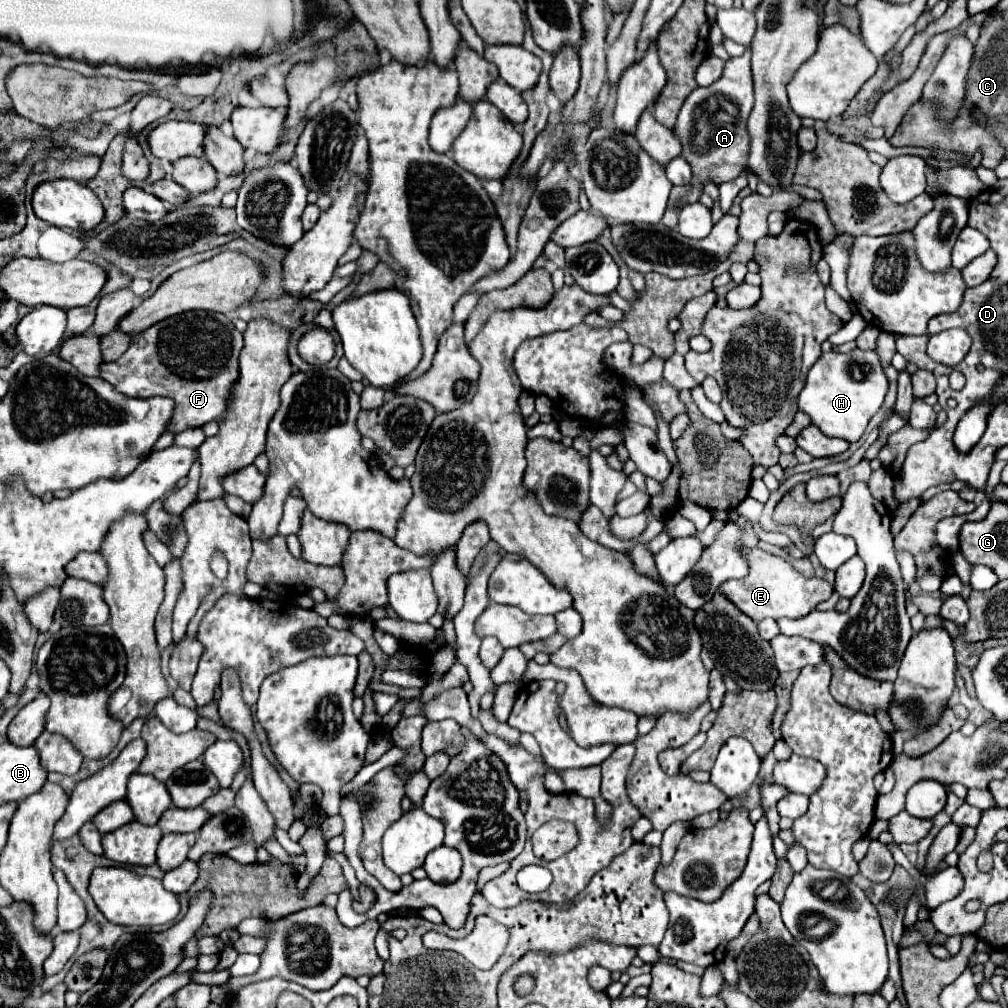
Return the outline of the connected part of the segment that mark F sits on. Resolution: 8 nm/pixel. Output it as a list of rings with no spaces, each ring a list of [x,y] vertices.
[[[187,311],[169,319],[155,323],[153,327],[145,329],[143,333],[133,335],[131,347],[127,353],[113,361],[101,365],[101,377],[109,381],[119,393],[129,398],[149,399],[155,396],[171,397],[175,399],[175,415],[169,425],[169,431],[181,433],[191,427],[203,427],[211,421],[221,421],[223,413],[227,411],[227,397],[231,397],[231,385],[239,379],[239,353],[243,349],[243,335],[235,329],[231,319],[223,313],[211,311]]]

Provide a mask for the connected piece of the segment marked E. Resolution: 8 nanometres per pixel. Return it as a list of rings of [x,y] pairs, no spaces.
[[[747,549],[745,559],[749,563],[749,575],[743,579],[733,579],[723,583],[721,593],[735,603],[747,617],[751,617],[755,623],[759,623],[765,617],[771,619],[781,619],[781,617],[789,617],[789,619],[799,619],[805,617],[807,613],[811,613],[815,609],[817,603],[827,601],[833,593],[833,587],[823,581],[823,579],[805,579],[799,571],[795,571],[791,567],[791,563],[787,563],[781,557],[775,557],[763,549]]]

